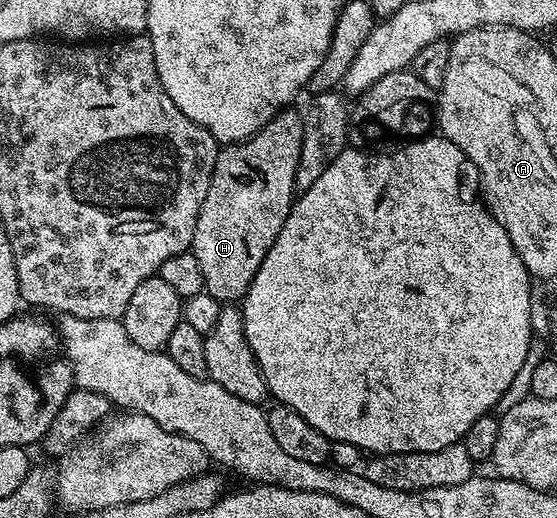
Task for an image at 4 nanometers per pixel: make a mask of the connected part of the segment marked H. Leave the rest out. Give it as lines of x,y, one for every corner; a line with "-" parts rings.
288,107
276,113
275,118
254,135
244,141
224,144
217,155
217,163
209,179
209,191
205,191
205,203
201,203
201,211
197,215
190,252
195,254
197,263
201,263
204,290
221,303
242,302
297,200
295,176
298,160
301,159
303,117
293,110

